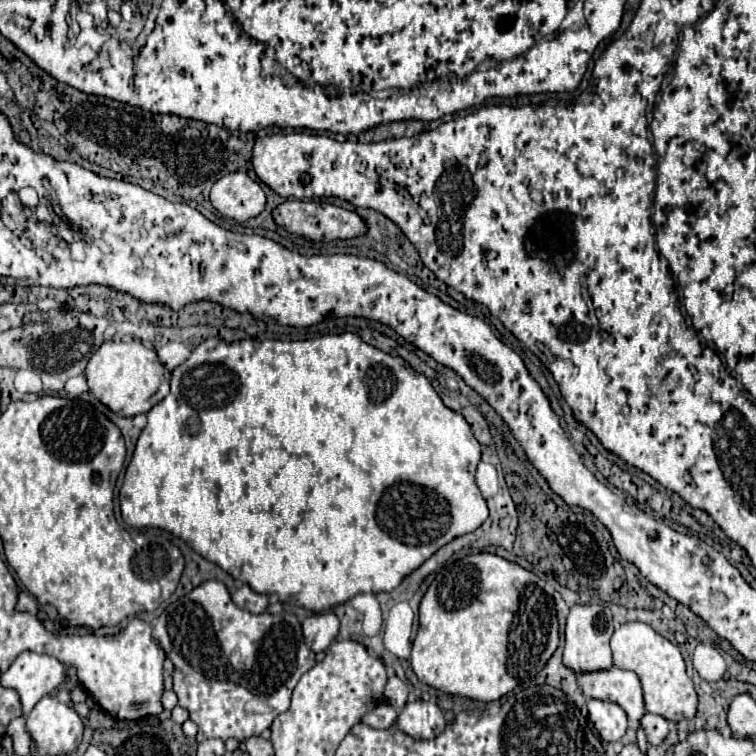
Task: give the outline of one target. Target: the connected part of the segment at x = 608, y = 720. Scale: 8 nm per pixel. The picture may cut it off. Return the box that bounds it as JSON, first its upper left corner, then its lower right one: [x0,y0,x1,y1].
[588,699,628,755]

